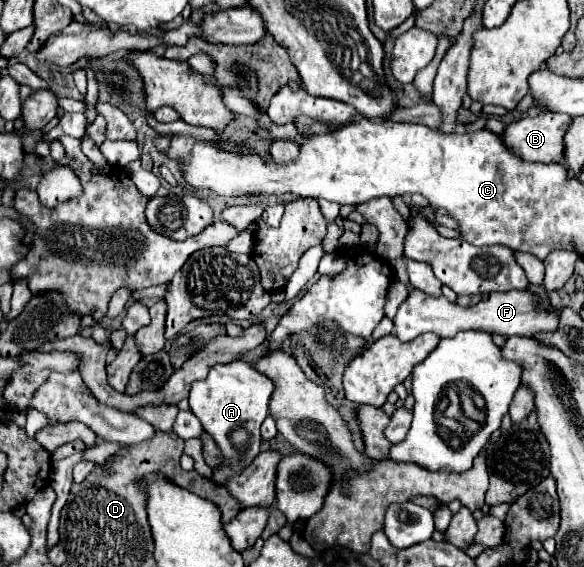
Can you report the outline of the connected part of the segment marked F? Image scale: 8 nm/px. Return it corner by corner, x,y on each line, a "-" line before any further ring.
412,290
408,300
398,308
398,314
394,318
394,334
402,340
414,340
418,334
434,332
440,338
454,336
462,330
484,330
490,334
504,334
504,336
532,336
534,332
546,332
556,326
554,318
558,316
558,308
540,308
536,306
534,296
524,292
494,292
488,298
484,298
480,304
462,308
458,304
450,304
444,296
432,298
420,290

